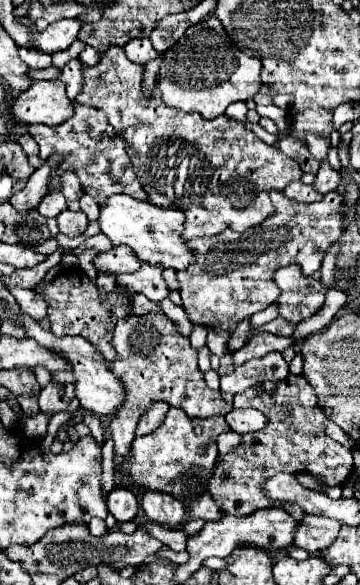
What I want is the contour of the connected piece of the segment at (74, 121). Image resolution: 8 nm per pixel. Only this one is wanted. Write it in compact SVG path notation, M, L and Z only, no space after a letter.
M74 103L74 115L62 125L58 127L34 125L28 129L30 129L30 135L36 139L36 143L40 145L42 159L48 159L58 151L66 151L66 163L62 163L62 167L54 171L54 183L50 183L50 191L60 189L60 175L66 169L70 169L78 175L82 189L94 195L100 205L102 205L102 199L106 199L106 195L112 195L112 193L128 193L136 199L142 199L142 201L146 199L146 191L142 189L140 179L136 177L132 163L126 155L126 143L120 135L114 133L110 123L106 123L106 115L102 115L102 111L82 103Z

